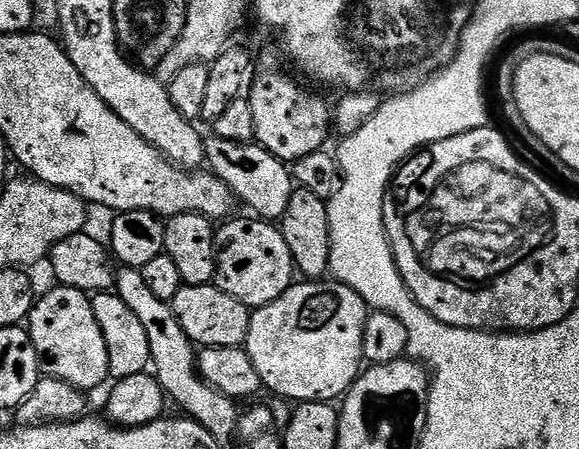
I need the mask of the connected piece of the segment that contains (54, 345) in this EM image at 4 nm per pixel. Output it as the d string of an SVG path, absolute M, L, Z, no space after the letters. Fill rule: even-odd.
M54 286L47 293L40 295L31 308L31 314L25 321L27 335L33 338L33 346L37 350L39 371L44 376L61 378L69 382L69 386L80 390L95 388L109 376L109 354L105 350L105 334L101 334L101 326L97 326L97 314L93 314L91 296L81 290Z

